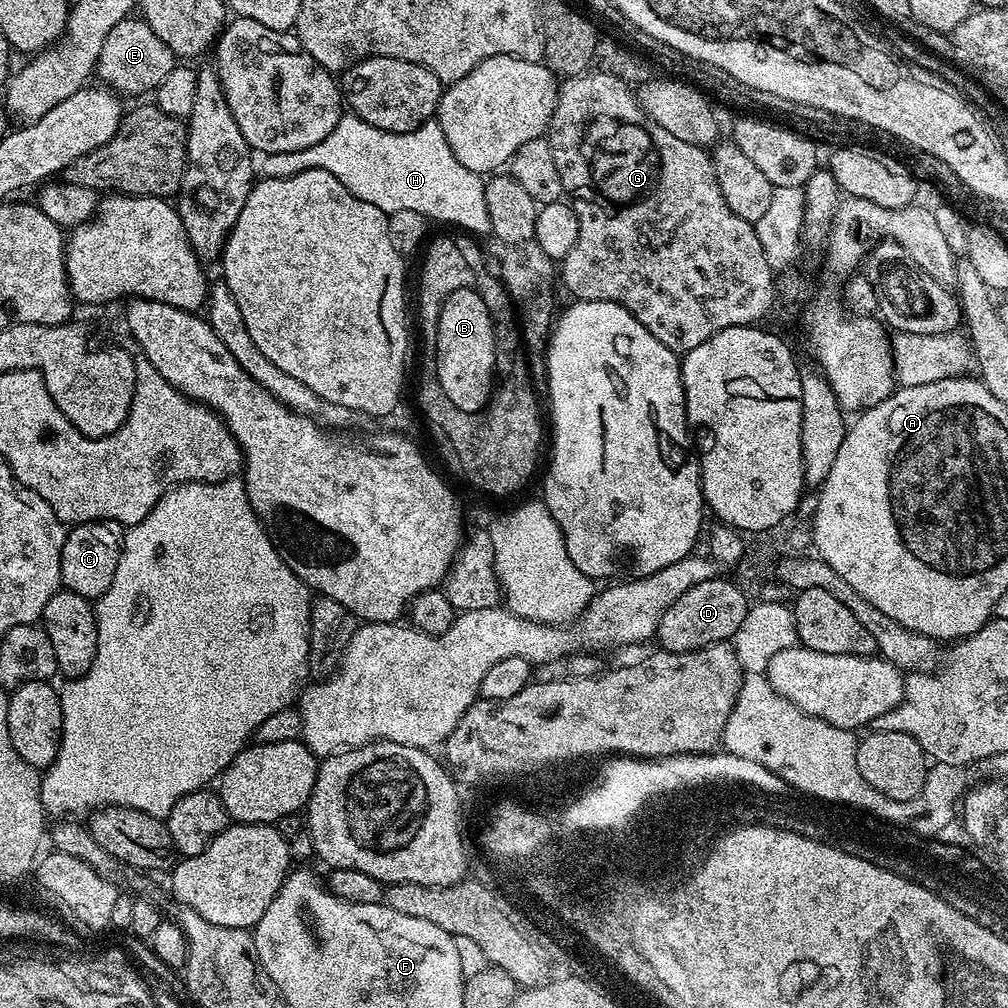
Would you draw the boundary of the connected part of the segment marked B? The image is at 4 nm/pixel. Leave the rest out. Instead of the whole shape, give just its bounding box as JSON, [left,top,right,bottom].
[438,287,496,412]

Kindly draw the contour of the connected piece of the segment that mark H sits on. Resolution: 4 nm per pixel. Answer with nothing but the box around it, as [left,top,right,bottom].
[258,114,492,234]

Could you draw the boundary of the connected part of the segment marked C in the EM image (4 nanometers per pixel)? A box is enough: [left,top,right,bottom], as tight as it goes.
[60,520,125,602]

